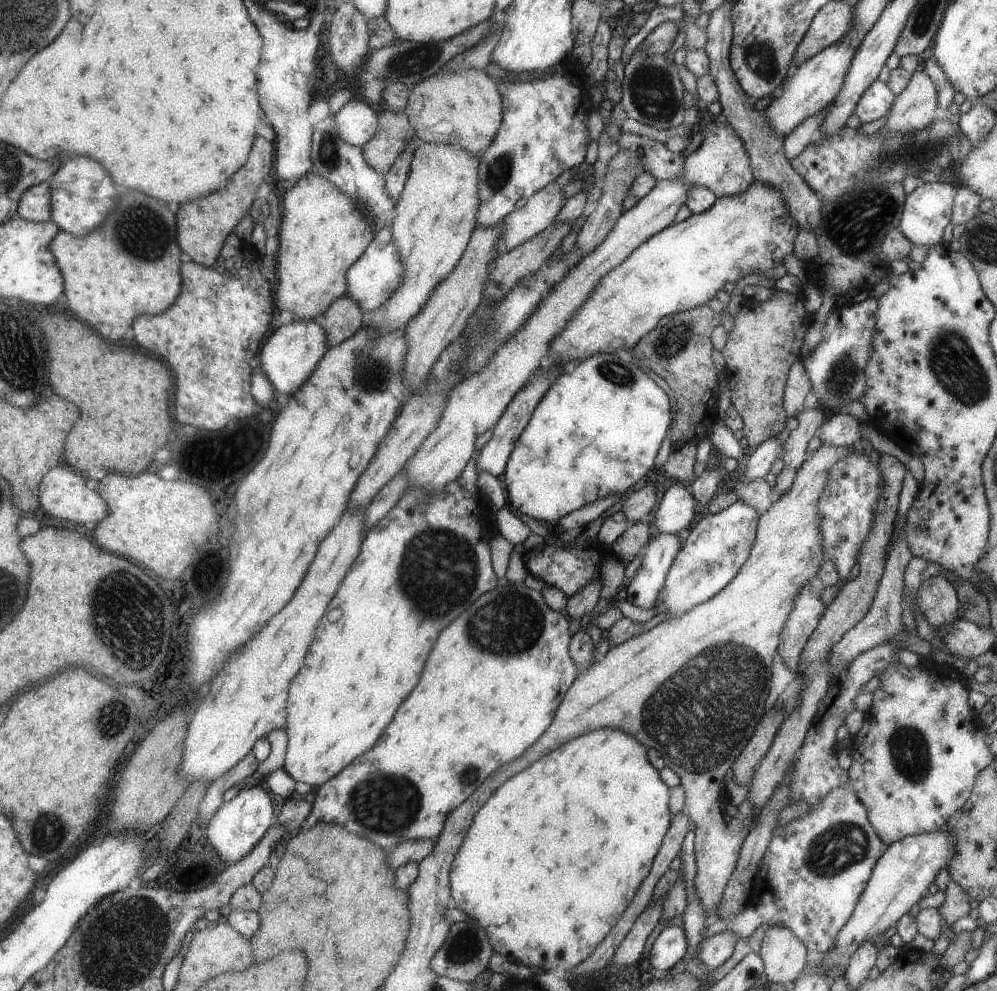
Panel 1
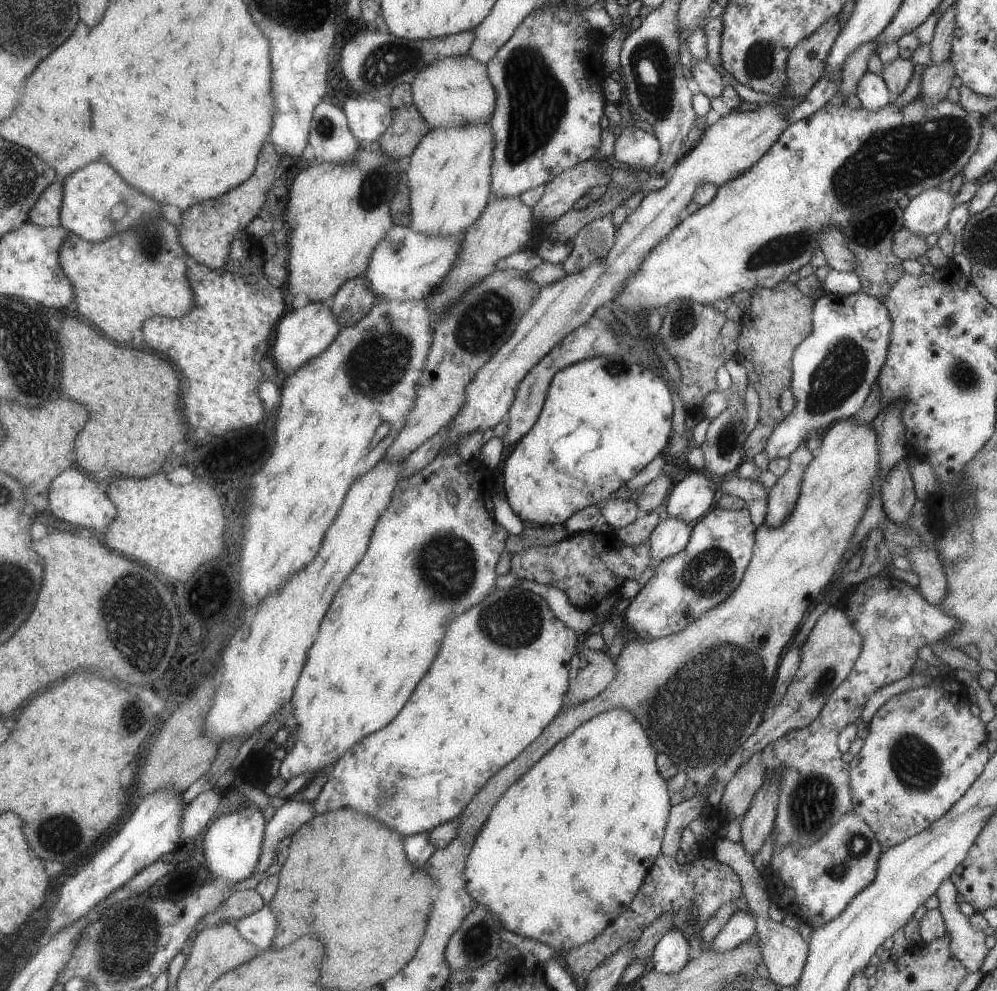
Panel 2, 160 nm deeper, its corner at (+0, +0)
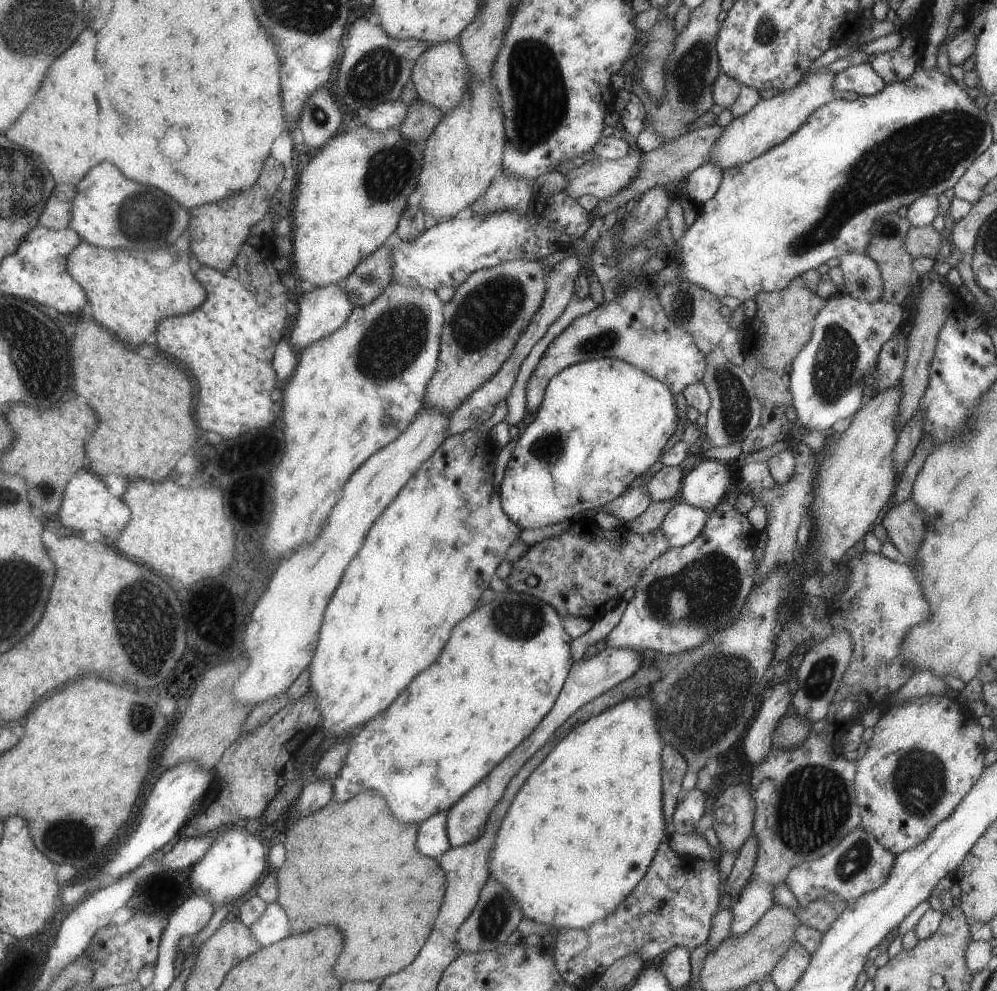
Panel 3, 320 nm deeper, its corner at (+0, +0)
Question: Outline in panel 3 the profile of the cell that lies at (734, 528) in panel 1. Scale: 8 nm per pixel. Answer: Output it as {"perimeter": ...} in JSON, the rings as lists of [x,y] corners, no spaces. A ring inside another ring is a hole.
{"perimeter":[[[725,500],[713,509],[704,531],[692,543],[670,548],[663,556],[656,558],[644,572],[635,586],[635,593],[619,622],[605,638],[607,646],[614,649],[649,648],[667,657],[693,651],[707,643],[714,633],[727,629],[741,613],[747,592],[753,586],[753,550],[760,532],[757,532],[746,515],[739,514],[734,506]]]}

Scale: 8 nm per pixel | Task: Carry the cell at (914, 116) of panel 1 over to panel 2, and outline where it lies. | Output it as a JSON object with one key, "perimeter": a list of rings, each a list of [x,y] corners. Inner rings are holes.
{"perimeter":[[[949,59],[925,67],[921,74],[921,90],[917,99],[923,99],[928,103],[940,101],[952,86],[953,77],[954,68]]]}

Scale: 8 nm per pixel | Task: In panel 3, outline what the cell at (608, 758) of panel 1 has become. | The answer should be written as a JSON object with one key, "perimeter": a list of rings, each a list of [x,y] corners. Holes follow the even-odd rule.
{"perimeter":[[[627,697],[624,701],[573,728],[533,771],[512,802],[512,807],[504,818],[497,835],[496,847],[492,850],[490,857],[491,877],[503,883],[511,896],[517,899],[518,905],[523,909],[524,918],[545,923],[550,930],[551,926],[554,926],[551,930],[553,934],[561,929],[587,928],[590,924],[609,916],[632,893],[637,884],[641,884],[662,840],[668,837],[668,824],[664,813],[663,758],[661,758],[665,745],[666,742],[658,724],[656,704],[649,697]]]}

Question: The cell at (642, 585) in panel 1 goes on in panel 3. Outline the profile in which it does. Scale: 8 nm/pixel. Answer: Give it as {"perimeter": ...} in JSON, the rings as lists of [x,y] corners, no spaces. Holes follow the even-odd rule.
{"perimeter":[[[681,501],[673,505],[660,527],[668,536],[670,548],[679,548],[692,543],[704,531],[709,517],[704,508]]]}

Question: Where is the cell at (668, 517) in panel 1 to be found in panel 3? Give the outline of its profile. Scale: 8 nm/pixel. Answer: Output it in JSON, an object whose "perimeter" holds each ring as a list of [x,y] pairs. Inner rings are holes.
{"perimeter":[[[704,460],[685,476],[681,498],[692,505],[711,510],[731,490],[734,473],[718,460]],[[730,471],[730,472],[729,472]]]}

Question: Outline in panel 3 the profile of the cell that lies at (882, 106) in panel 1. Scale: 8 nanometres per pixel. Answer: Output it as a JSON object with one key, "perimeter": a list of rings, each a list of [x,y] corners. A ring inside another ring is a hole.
{"perimeter":[[[869,63],[851,65],[833,76],[833,90],[839,95],[843,91],[855,92],[863,96],[871,96],[881,92],[886,84],[869,66]]]}

